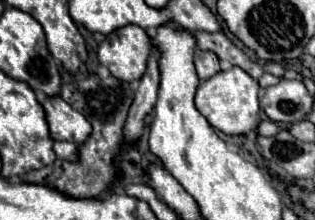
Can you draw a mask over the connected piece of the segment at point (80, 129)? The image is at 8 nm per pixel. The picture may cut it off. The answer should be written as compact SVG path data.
M59 95L47 97L43 101L45 119L49 125L49 135L55 141L75 141L83 143L91 133L91 123L71 105L67 105Z

